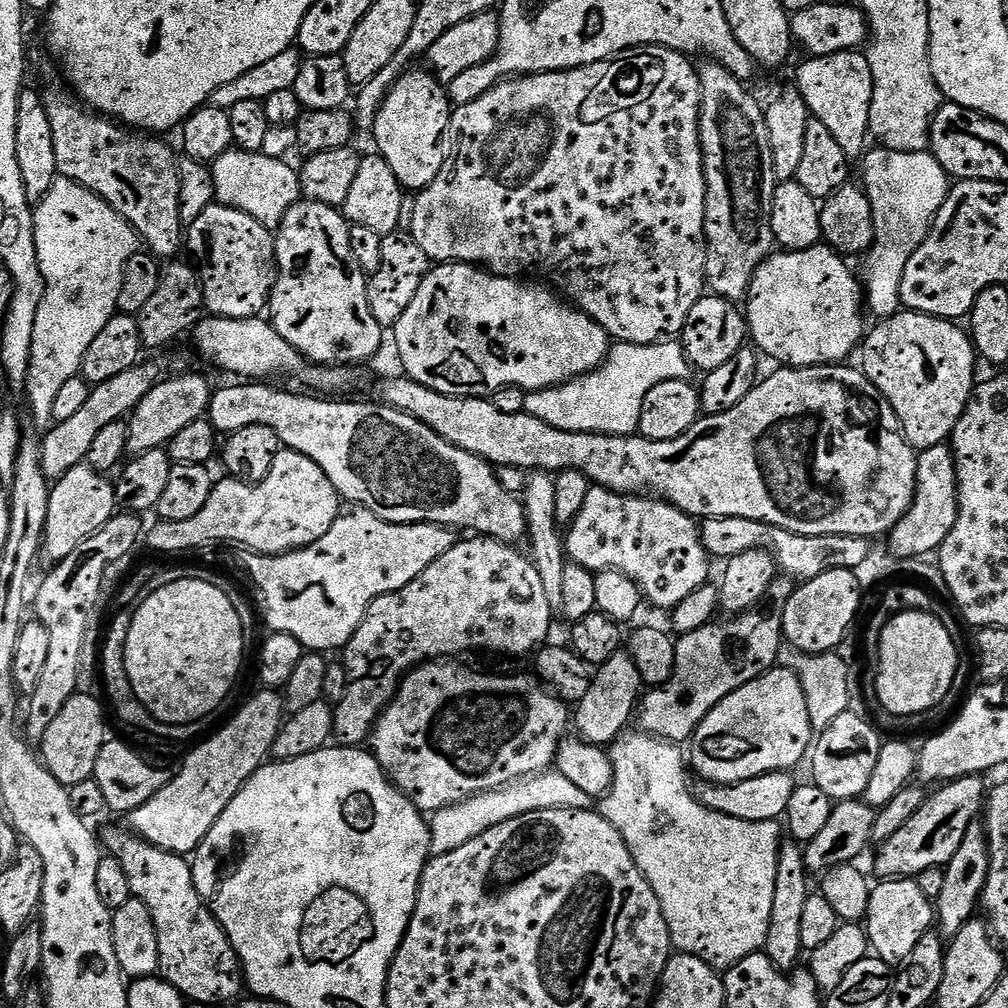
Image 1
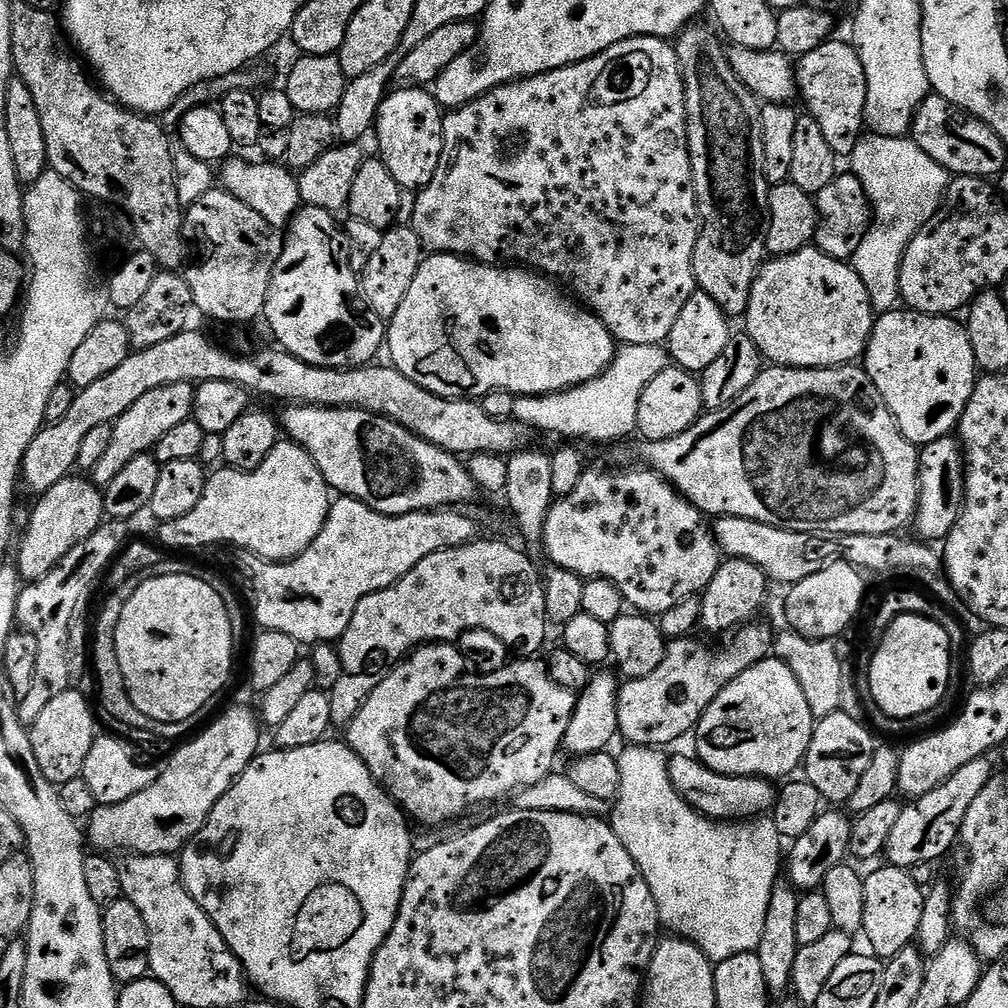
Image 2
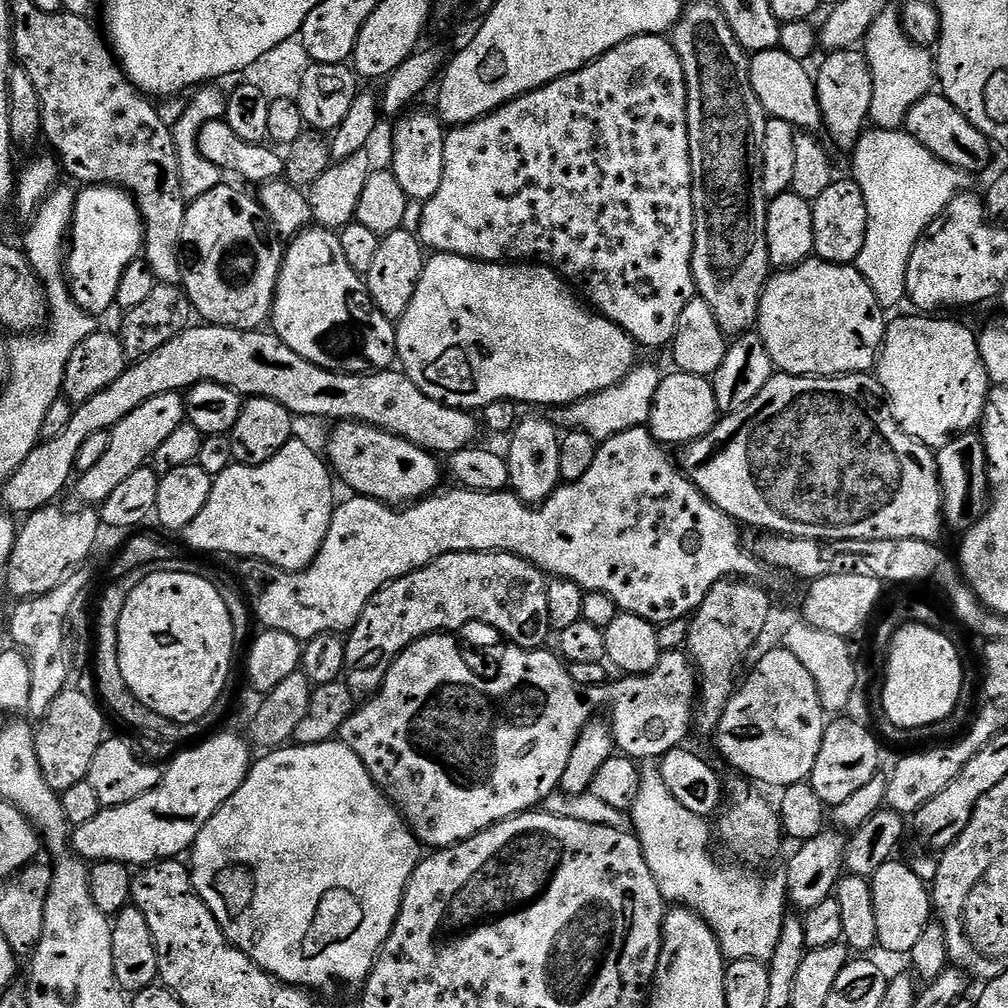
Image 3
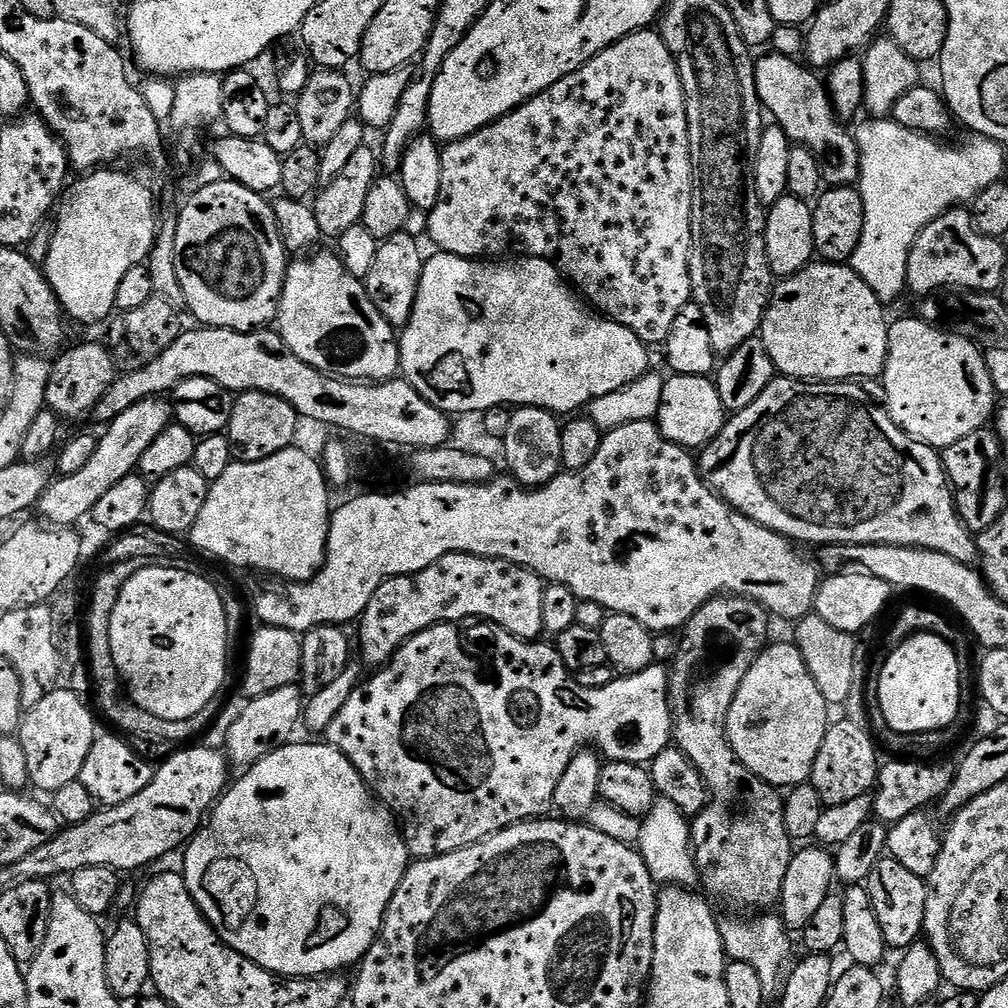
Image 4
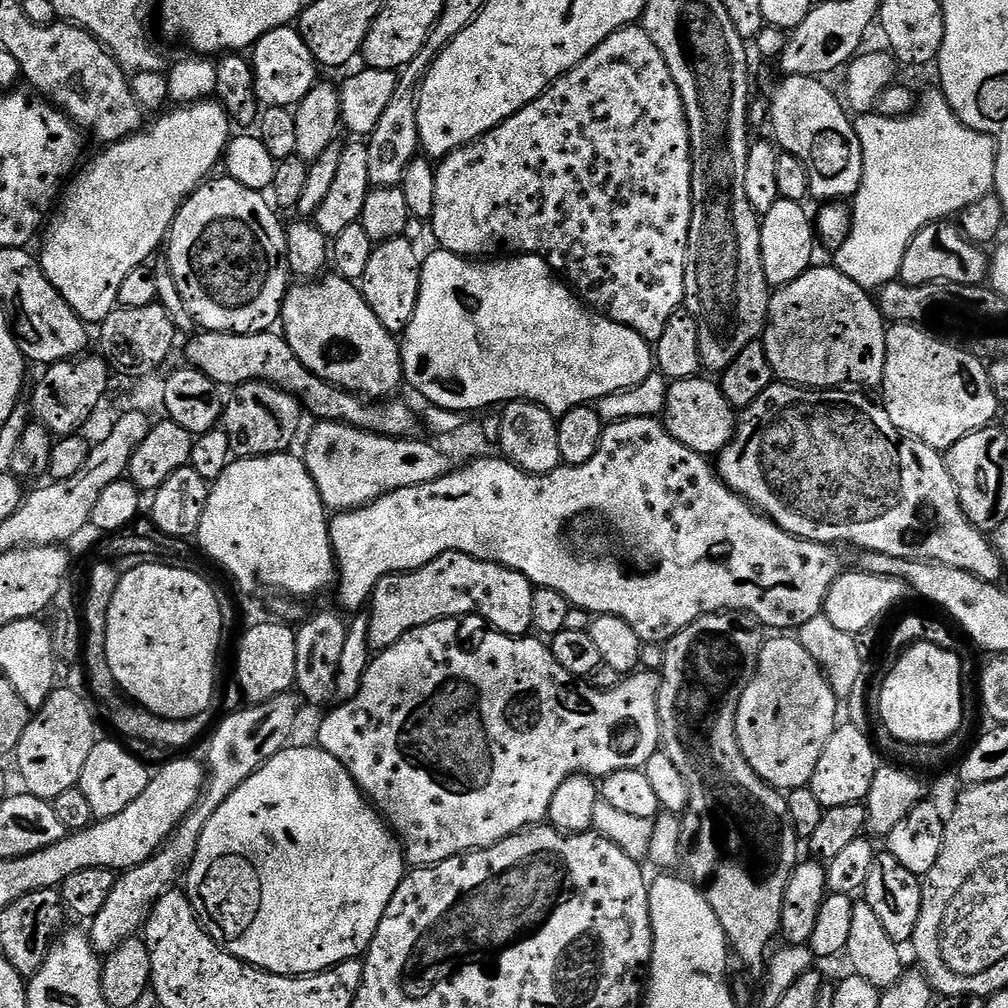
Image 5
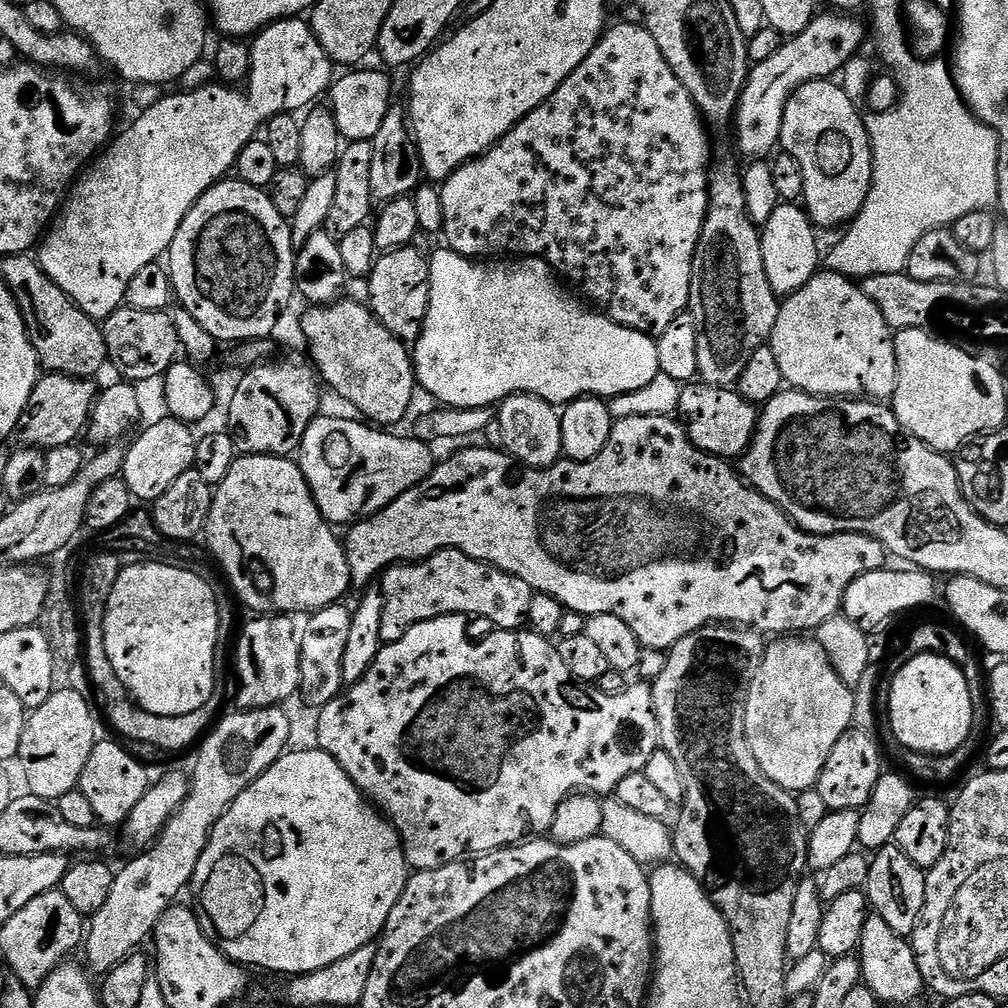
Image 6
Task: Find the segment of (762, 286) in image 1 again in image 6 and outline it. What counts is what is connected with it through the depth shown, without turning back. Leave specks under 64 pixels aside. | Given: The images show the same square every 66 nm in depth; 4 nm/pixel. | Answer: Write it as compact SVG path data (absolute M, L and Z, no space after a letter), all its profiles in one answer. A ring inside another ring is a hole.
M821 271L802 290L783 297L780 313L774 322L770 347L778 362L783 383L801 392L833 398L871 398L887 401L896 389L896 341L886 318L866 298L863 287L837 272Z

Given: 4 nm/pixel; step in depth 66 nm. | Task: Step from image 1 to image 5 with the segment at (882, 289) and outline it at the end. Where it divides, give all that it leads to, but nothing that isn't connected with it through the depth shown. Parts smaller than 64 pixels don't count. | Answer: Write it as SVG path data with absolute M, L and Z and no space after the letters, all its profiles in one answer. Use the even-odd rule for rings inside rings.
M933 90L925 96L921 95L918 100L918 107L914 114L906 116L882 116L879 114L860 114L855 117L856 133L858 140L862 146L862 158L864 159L864 173L862 174L862 182L860 190L854 197L854 209L852 213L852 230L851 236L847 239L847 243L840 245L835 249L836 260L834 266L842 274L846 274L846 278L850 278L854 282L858 282L858 286L869 290L879 290L885 288L893 280L899 277L902 270L902 258L906 258L906 250L910 246L910 242L917 234L928 224L947 221L949 218L955 217L964 208L970 207L972 204L978 204L985 196L989 195L996 187L996 153L998 145L992 137L984 132L979 132L973 128L967 128L960 119L956 117L956 112L948 104L943 92Z

